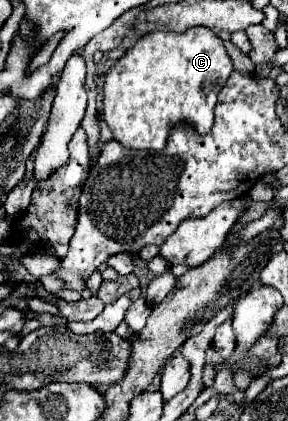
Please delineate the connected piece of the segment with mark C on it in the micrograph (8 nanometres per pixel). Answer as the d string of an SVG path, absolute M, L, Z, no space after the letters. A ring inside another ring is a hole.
M213 30L145 34L107 72L103 118L113 138L133 150L163 150L175 126L191 126L197 134L207 134L213 126L217 94L231 70L223 40Z

